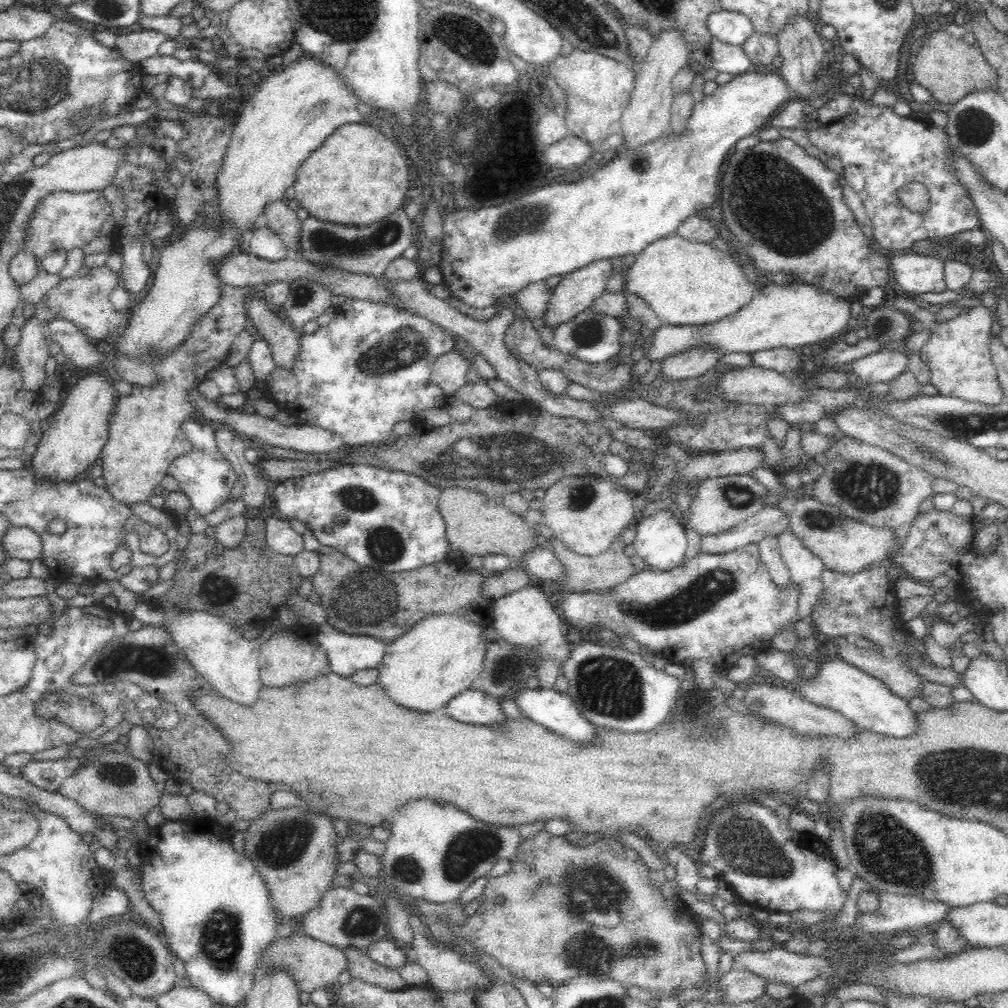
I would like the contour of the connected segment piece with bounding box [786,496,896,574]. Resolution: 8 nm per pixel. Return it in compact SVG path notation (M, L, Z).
M810 496L800 498L796 502L794 514L790 518L790 524L786 528L788 532L796 534L796 538L802 542L802 546L812 552L828 570L844 572L844 574L858 574L862 570L868 570L870 566L884 566L886 556L892 554L896 548L896 540L892 530L886 528L874 528L860 520L846 518L840 514L838 508L822 504Z

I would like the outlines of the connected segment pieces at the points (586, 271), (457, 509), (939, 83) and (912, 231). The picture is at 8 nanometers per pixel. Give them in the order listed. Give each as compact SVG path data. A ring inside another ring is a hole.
M598 260L564 276L560 286L554 288L544 320L540 320L538 324L552 326L554 330L560 324L576 318L580 312L588 310L588 306L592 306L592 302L606 292L608 278L612 274L612 260Z
M462 488L442 490L438 510L446 526L448 546L462 556L506 556L518 564L528 550L536 548L536 526L528 524L522 516L514 516L508 508L502 508L500 500L490 500L482 492L466 492Z
M946 30L930 32L928 44L922 46L920 54L910 66L910 72L912 72L914 84L924 86L930 92L930 96L940 104L956 104L960 98L964 98L968 92L974 92L974 90L984 90L984 88L998 90L996 86L998 76L988 66L978 46L970 46L964 40L952 38L950 34L946 34Z
M854 100L854 106L850 112L832 122L832 124L820 124L818 120L810 120L808 126L808 140L812 146L816 146L820 152L838 158L842 162L842 174L848 186L860 196L862 206L866 208L866 214L874 226L874 240L882 246L884 252L904 252L912 248L914 242L924 240L924 238L944 238L950 234L958 232L968 232L972 228L978 228L978 212L974 208L974 202L970 200L968 192L956 182L952 164L950 164L950 138L944 132L944 128L936 128L930 120L928 122L918 122L916 118L898 118L892 108L888 106L868 106L868 102L858 102ZM908 182L922 182L928 192L930 192L930 212L926 214L914 214L908 208L902 206L898 200L898 190L906 186Z

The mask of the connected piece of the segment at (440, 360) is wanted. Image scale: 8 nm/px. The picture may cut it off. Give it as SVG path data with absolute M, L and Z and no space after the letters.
M446 352L436 358L436 364L432 368L432 384L440 386L444 396L454 396L466 382L468 378L470 364L464 360L462 354L458 352Z

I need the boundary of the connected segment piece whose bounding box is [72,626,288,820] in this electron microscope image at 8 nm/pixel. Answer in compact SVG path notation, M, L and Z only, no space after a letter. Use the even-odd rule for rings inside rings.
M144 626L142 630L128 632L120 640L110 640L102 652L96 652L84 668L72 678L78 686L92 684L114 684L114 682L132 682L144 694L160 698L176 706L180 714L180 724L168 732L150 734L154 738L154 760L178 782L188 782L194 792L206 792L216 798L216 802L228 802L232 810L238 812L240 820L256 820L264 816L270 808L272 794L278 790L288 790L282 784L268 784L264 780L252 780L242 774L236 774L232 764L228 764L228 754L232 754L232 744L226 736L194 706L192 696L196 690L202 690L204 696L212 694L212 686L206 682L200 672L188 662L184 652L174 644L172 634L166 628ZM156 738L160 742L156 742ZM212 772L212 774L210 774Z

